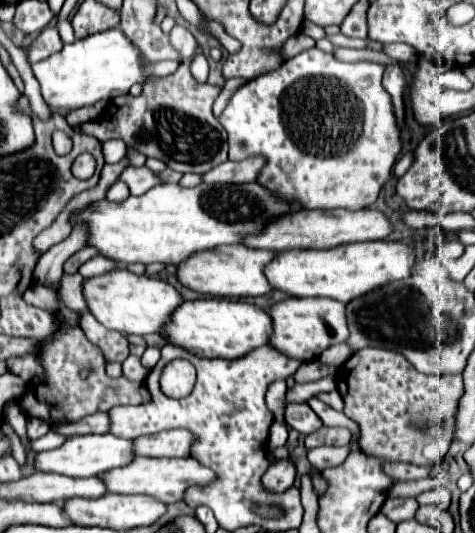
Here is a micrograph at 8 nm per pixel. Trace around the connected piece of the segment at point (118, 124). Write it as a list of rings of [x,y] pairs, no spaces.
[[[181,62],[175,74],[143,84],[139,96],[125,94],[111,100],[97,120],[83,122],[77,126],[77,132],[101,142],[119,138],[127,148],[137,150],[147,158],[163,160],[175,172],[203,174],[227,160],[227,132],[211,112],[219,92],[219,86],[195,82],[189,72],[189,62]]]

